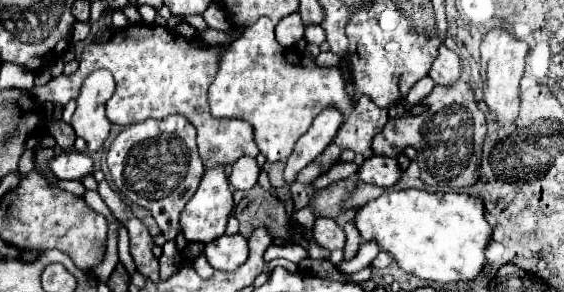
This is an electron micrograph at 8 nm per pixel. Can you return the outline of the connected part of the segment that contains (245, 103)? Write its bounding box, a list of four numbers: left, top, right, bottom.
[209,16,351,162]

